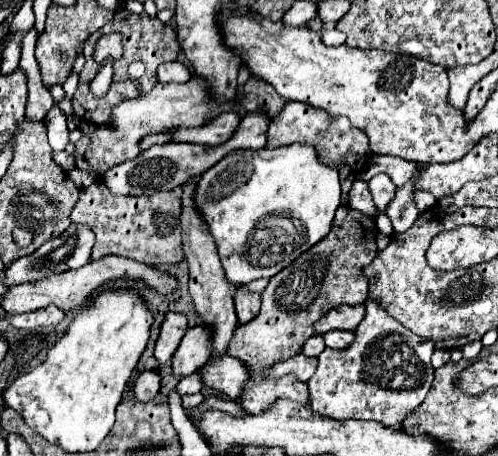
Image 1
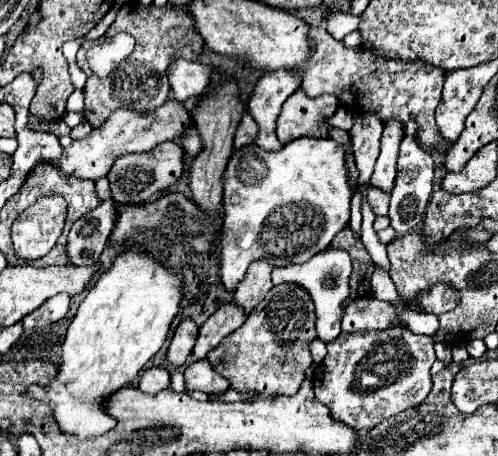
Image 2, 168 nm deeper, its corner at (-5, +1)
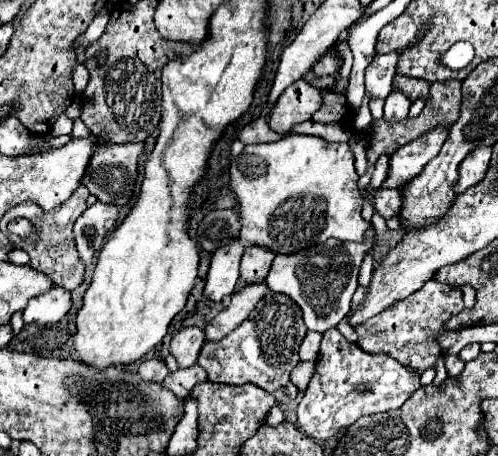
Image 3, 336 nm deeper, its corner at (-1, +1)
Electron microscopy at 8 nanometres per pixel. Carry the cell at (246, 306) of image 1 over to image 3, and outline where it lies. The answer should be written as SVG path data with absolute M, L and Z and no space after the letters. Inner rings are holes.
M248 248L242 256L240 264L240 282L242 284L260 284L274 260L274 252L268 252L266 248Z

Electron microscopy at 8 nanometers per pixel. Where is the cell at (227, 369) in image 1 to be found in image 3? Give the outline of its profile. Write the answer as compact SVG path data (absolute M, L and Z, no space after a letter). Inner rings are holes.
M194 364L190 368L184 368L184 370L178 370L174 374L168 374L162 382L164 388L168 388L170 392L174 392L178 398L186 398L190 394L190 390L198 384L198 382L204 382L206 380L206 372L202 366Z

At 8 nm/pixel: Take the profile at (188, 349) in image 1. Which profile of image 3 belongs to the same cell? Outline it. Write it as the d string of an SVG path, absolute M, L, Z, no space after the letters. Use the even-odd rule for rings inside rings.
M256 284L256 286L244 286L242 290L234 292L230 296L230 304L218 312L218 316L214 316L214 320L208 322L204 334L206 334L206 342L212 340L222 340L224 336L228 336L236 326L240 326L246 316L254 310L254 306L258 304L258 300L266 294L266 284Z

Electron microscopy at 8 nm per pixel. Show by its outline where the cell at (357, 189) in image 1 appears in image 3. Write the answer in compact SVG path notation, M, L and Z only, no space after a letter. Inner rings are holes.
M388 188L374 190L374 210L378 214L390 218L398 214L400 208L402 208L402 196L398 194L398 190L388 190Z

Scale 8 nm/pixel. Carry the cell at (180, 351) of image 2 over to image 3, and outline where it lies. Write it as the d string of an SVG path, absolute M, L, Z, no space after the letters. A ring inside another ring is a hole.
M196 326L182 328L170 342L170 354L176 358L180 368L188 368L196 364L198 352L204 344L204 332Z

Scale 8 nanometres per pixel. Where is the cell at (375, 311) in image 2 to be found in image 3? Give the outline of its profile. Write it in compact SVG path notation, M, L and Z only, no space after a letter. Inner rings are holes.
M428 280L428 284L424 284L406 300L392 304L384 312L366 320L366 324L356 326L358 346L364 348L366 352L386 352L392 358L400 360L402 364L408 364L408 368L424 372L426 368L434 366L436 356L442 352L440 346L434 342L434 334L444 328L444 320L448 320L450 316L458 314L464 308L462 296L464 296L462 290L454 286Z

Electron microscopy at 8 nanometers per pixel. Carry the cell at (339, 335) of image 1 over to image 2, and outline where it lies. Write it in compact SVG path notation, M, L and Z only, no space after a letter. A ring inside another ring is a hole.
M328 248L316 256L312 256L304 264L286 264L284 268L274 268L272 282L274 284L298 284L302 286L314 302L316 310L316 332L322 342L332 342L340 334L340 316L344 312L344 302L350 296L350 274L352 274L352 260L350 254L342 248Z

